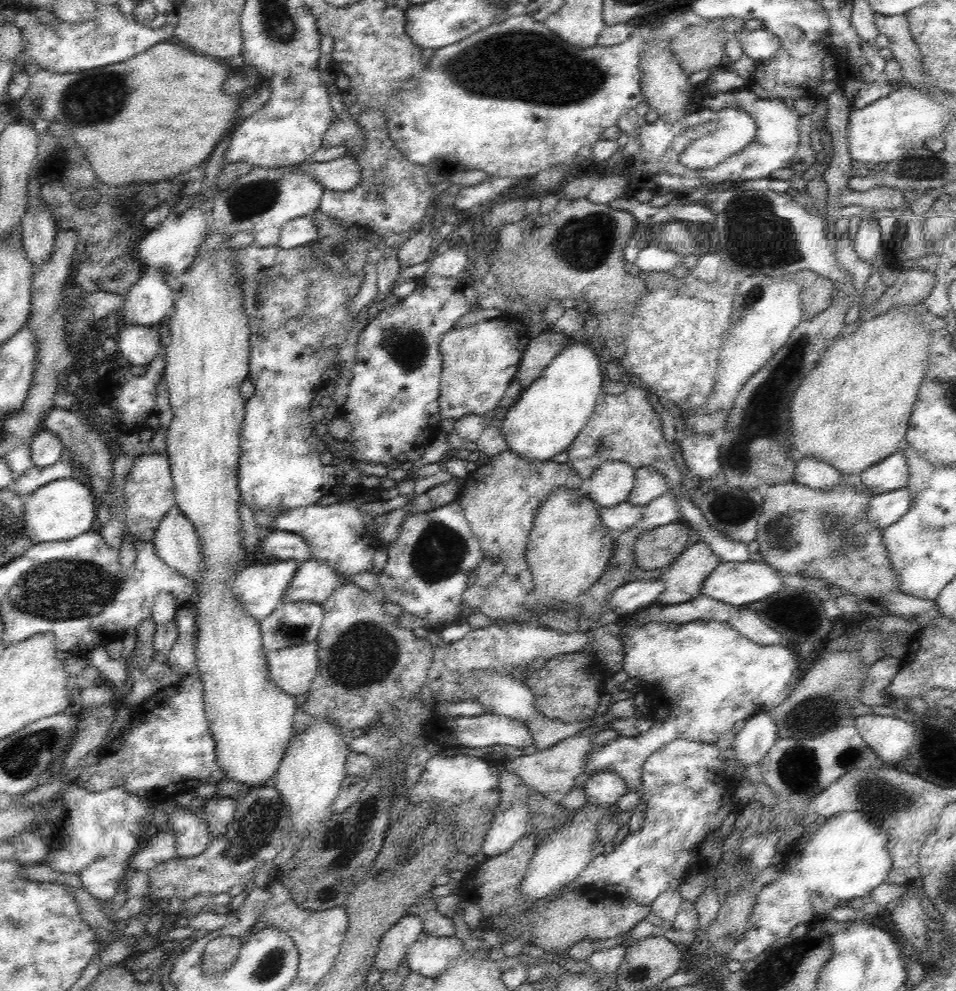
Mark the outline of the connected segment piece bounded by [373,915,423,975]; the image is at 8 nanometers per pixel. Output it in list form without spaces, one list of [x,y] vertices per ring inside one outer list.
[[[407,915],[400,918],[380,939],[373,966],[382,975],[389,970],[396,971],[406,956],[408,944],[418,940],[418,934],[422,934],[422,929],[423,922],[420,917]]]

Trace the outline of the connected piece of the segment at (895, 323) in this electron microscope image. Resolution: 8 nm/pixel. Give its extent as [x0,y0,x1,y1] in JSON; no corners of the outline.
[788,309,930,476]

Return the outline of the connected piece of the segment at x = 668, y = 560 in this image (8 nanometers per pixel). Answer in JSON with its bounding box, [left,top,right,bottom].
[634,521,694,570]

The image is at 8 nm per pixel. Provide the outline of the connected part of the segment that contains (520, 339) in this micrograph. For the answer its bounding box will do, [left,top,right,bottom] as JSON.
[439,313,530,421]

